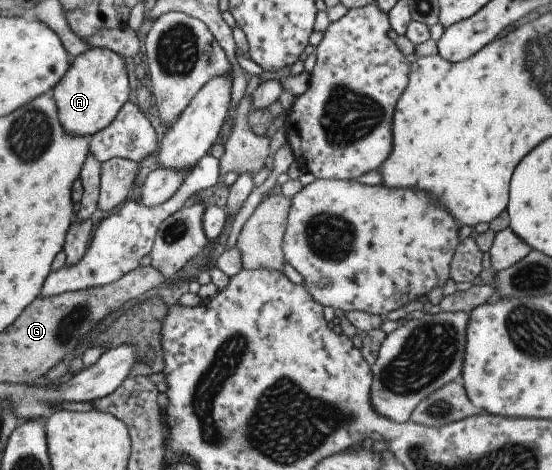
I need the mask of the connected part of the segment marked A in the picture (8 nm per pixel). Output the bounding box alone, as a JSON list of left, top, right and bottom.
[51,47,129,138]

